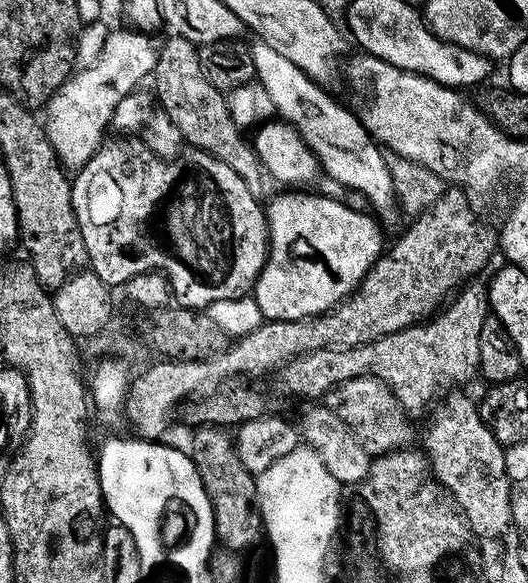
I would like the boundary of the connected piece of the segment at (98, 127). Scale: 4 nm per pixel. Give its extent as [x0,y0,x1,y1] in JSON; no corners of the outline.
[45,29,158,168]

